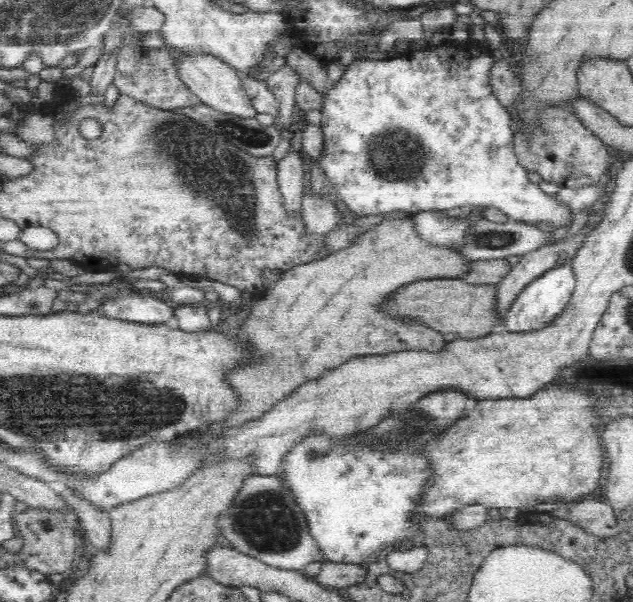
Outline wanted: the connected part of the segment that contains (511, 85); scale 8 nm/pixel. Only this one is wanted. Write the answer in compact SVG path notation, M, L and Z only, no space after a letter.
M505 60L494 61L490 66L487 79L489 92L506 107L519 91L519 83L512 67Z

